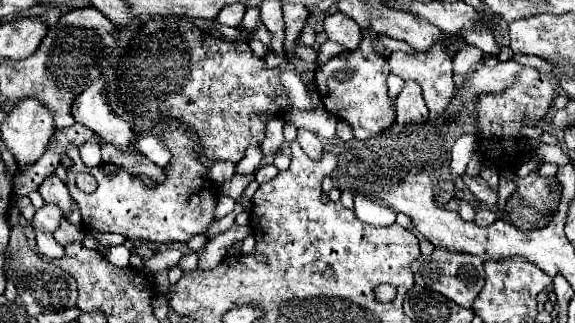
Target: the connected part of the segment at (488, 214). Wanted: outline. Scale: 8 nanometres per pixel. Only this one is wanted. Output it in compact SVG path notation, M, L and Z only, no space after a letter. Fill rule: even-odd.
M476 208L476 216L474 216L474 222L478 226L490 226L494 222L494 212L488 210L488 208Z

